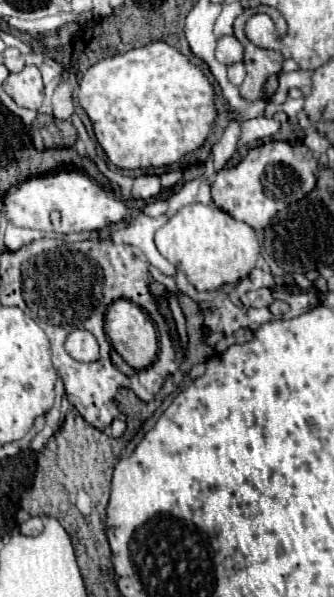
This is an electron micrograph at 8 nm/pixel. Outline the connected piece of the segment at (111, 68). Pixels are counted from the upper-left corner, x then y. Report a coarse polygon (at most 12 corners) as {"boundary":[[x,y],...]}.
{"boundary":[[163,41],[101,59],[77,99],[117,169],[177,163],[217,115]]}

